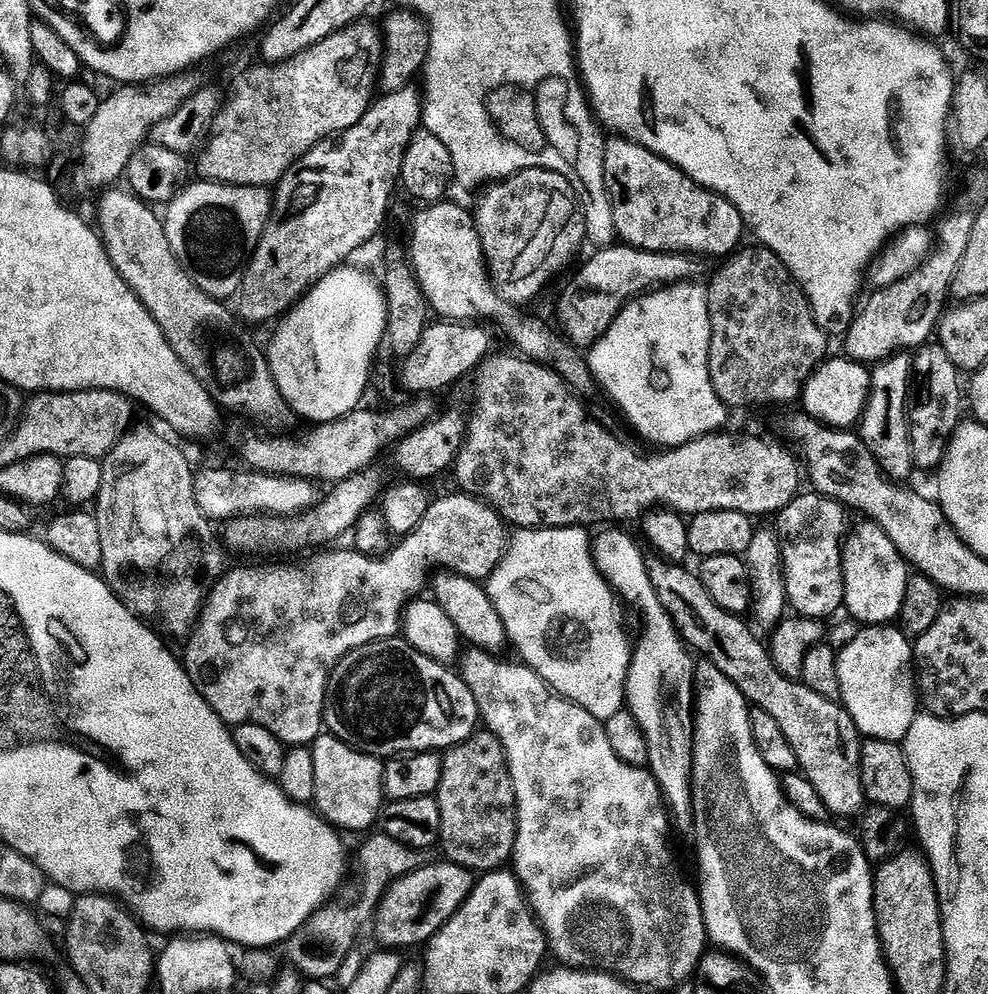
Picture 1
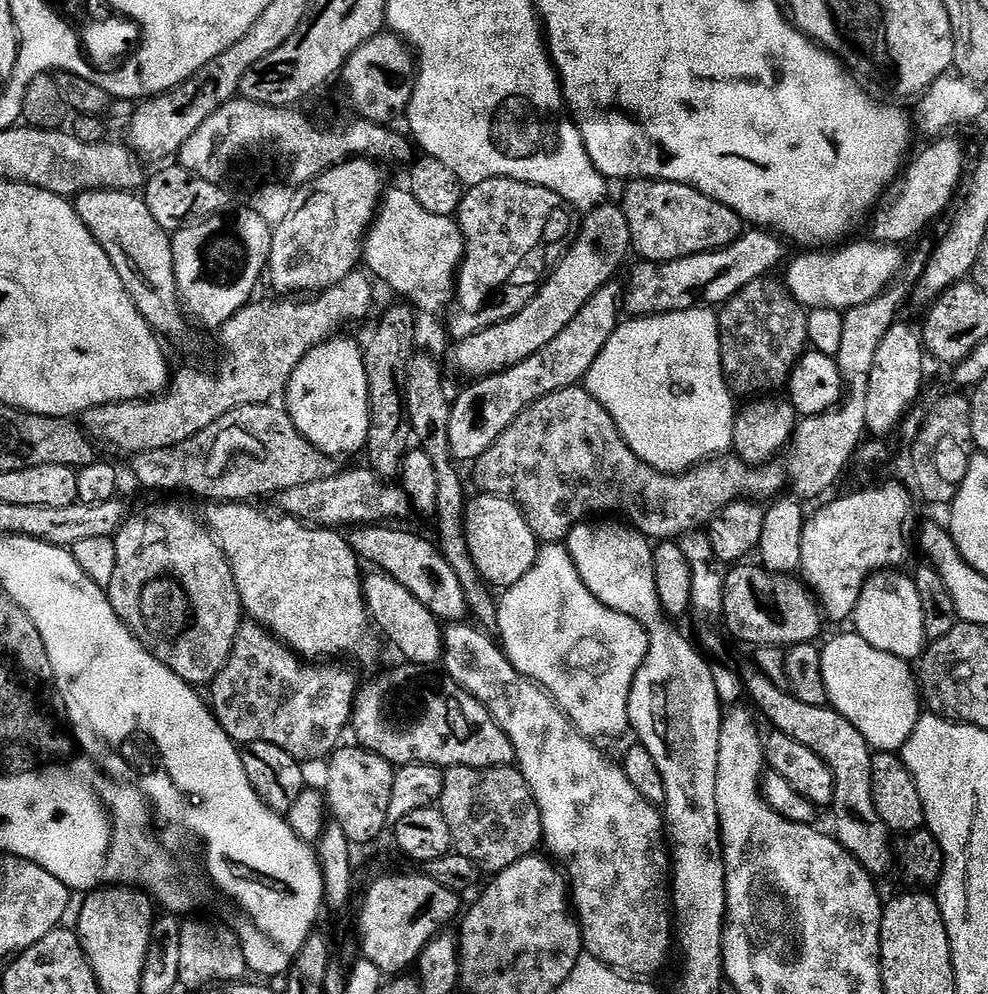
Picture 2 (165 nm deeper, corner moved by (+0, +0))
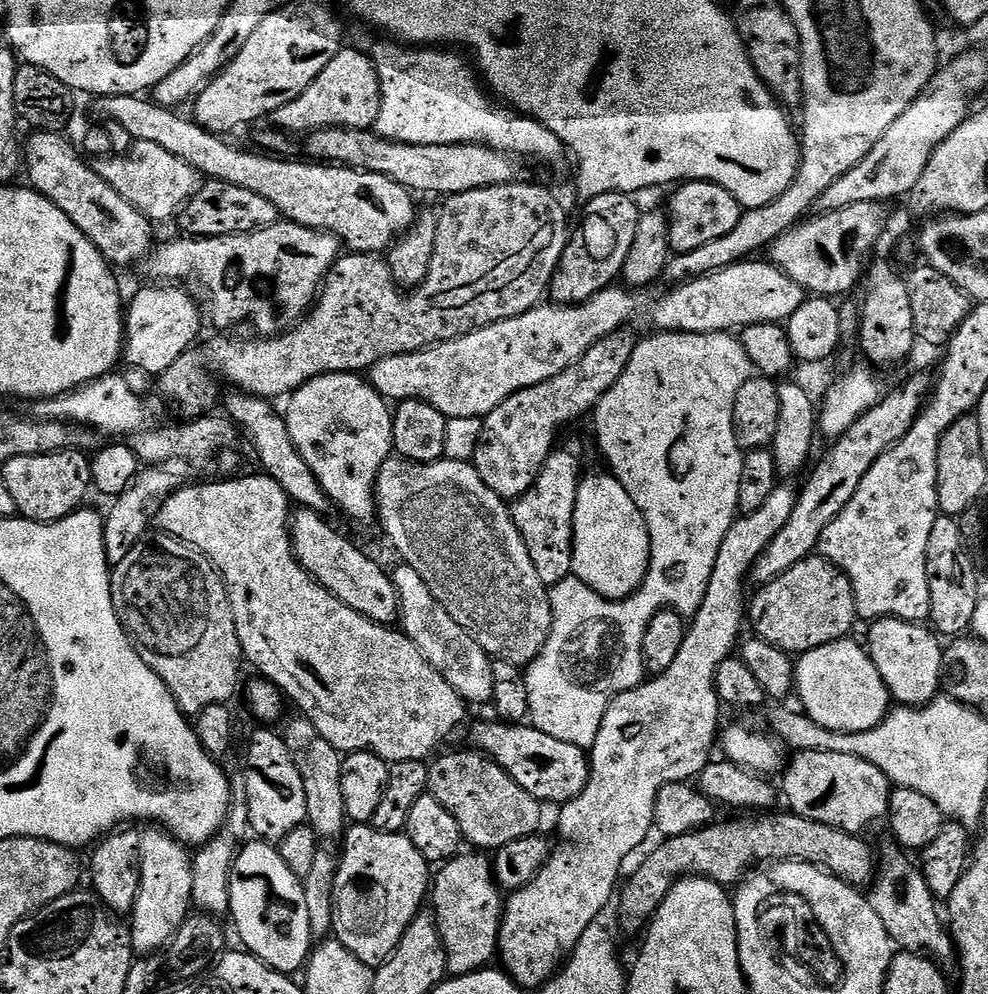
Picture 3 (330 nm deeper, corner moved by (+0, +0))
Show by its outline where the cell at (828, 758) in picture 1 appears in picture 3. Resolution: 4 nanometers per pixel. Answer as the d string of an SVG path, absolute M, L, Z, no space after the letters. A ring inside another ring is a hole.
M888 842L885 846L884 857L881 860L879 857L878 860L878 875L871 885L872 908L878 918L882 918L893 945L899 946L905 952L927 954L937 962L945 962L944 960L948 959L951 961L954 956L952 934L941 913L940 916L936 913L938 901L926 886L924 873L903 855L907 856L895 843Z

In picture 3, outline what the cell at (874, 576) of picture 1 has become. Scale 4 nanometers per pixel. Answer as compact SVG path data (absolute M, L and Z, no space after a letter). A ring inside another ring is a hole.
M897 616L871 621L869 628L872 629L868 632L866 651L882 674L891 699L900 706L923 706L935 700L942 688L944 670L944 648L937 633L923 623L900 620Z

